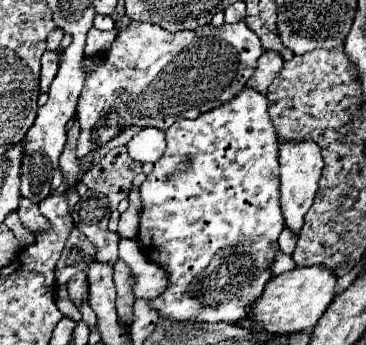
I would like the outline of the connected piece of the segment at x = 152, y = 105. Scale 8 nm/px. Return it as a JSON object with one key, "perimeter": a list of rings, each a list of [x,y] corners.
{"perimeter":[[[131,21],[129,27],[117,33],[111,49],[101,59],[97,71],[87,73],[85,87],[77,105],[77,117],[81,123],[77,155],[85,157],[91,153],[91,129],[99,125],[99,117],[107,113],[111,107],[119,113],[121,127],[135,125],[135,127],[167,129],[177,119],[195,119],[233,99],[251,79],[253,71],[257,69],[257,59],[261,55],[263,55],[263,47],[259,37],[243,21],[223,23],[221,27],[205,25],[193,31],[177,31],[177,33],[169,33],[153,23]]]}

